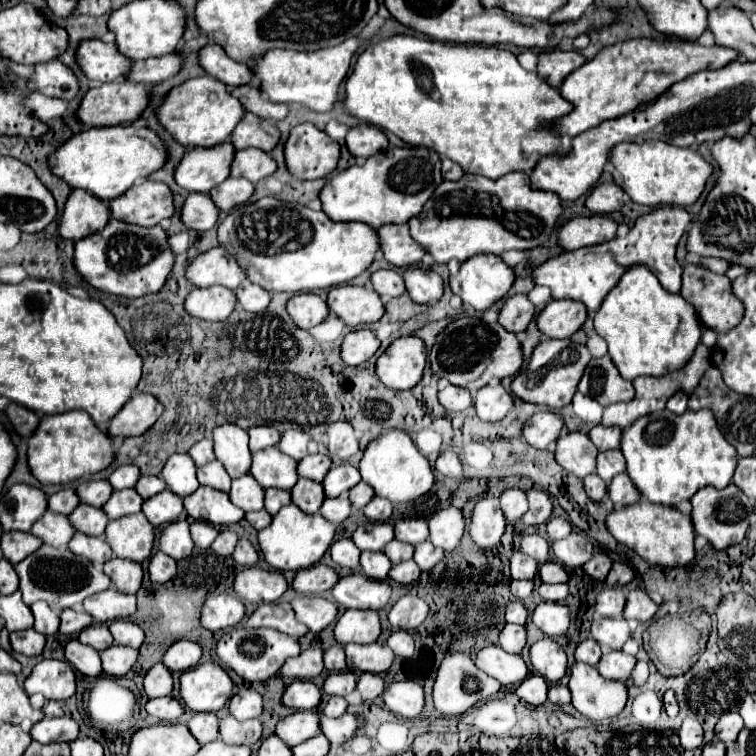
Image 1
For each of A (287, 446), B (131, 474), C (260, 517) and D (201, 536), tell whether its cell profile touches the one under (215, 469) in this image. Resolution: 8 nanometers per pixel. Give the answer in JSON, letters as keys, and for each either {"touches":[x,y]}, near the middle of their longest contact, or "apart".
{"A":"apart","B":"apart","C":"apart","D":"apart"}

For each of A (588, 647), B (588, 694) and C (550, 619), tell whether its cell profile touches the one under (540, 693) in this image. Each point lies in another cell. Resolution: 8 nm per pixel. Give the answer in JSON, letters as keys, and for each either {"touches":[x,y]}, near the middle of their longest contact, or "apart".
{"A":"apart","B":"apart","C":"apart"}

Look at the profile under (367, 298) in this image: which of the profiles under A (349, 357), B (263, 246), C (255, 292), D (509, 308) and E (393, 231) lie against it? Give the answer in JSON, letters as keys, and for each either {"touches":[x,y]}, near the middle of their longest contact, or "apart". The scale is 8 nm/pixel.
{"A":{"touches":[361,326]},"B":{"touches":[338,285]},"C":"apart","D":"apart","E":"apart"}

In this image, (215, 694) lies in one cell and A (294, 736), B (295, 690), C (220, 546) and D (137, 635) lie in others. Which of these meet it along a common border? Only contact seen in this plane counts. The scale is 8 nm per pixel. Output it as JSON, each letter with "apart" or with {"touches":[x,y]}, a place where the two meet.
{"A":"apart","B":"apart","C":"apart","D":"apart"}

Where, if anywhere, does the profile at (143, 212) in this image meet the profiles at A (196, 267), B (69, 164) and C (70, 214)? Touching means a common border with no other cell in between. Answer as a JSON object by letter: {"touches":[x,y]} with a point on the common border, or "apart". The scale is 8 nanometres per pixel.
{"A":"apart","B":{"touches":[128,188]},"C":{"touches":[108,210]}}

